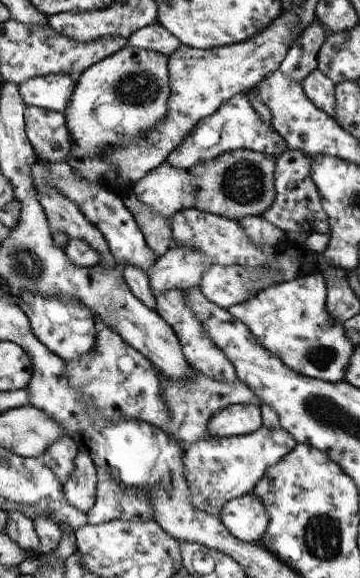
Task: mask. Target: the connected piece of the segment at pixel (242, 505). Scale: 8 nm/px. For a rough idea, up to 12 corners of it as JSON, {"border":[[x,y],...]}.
{"border":[[262,498],[231,499],[218,516],[233,536],[259,543],[270,525]]}

